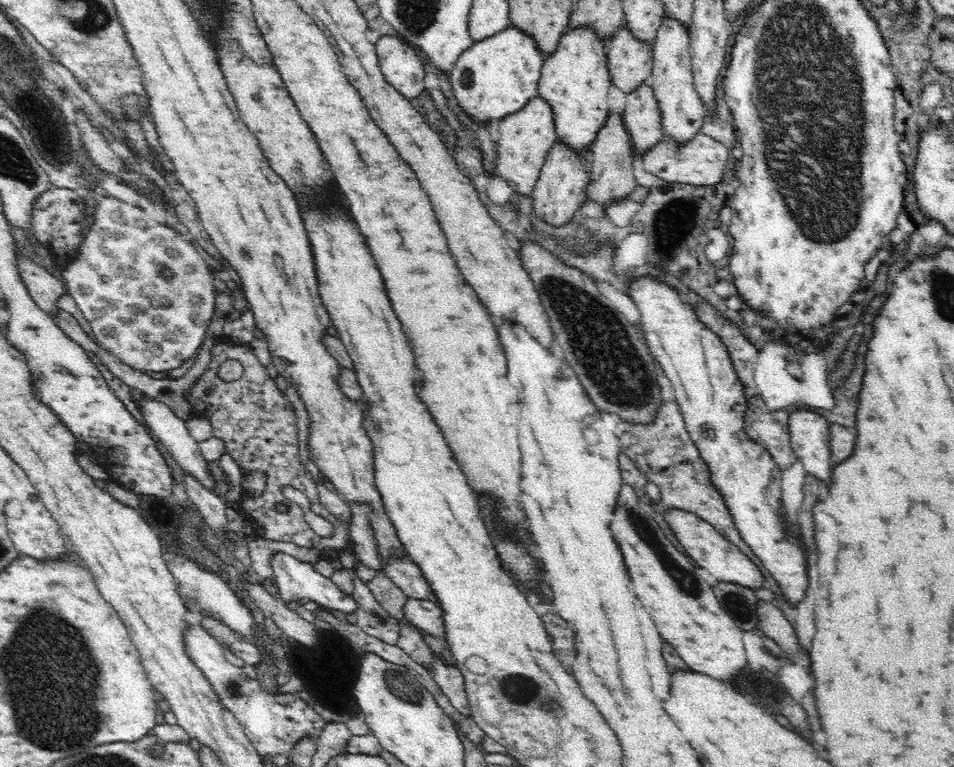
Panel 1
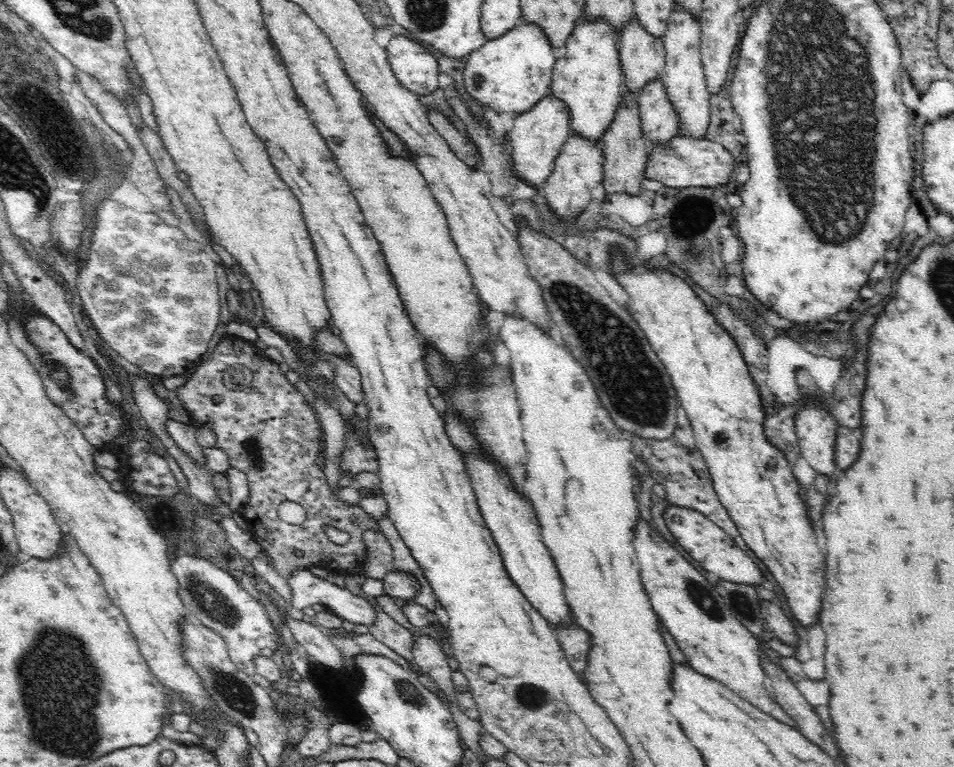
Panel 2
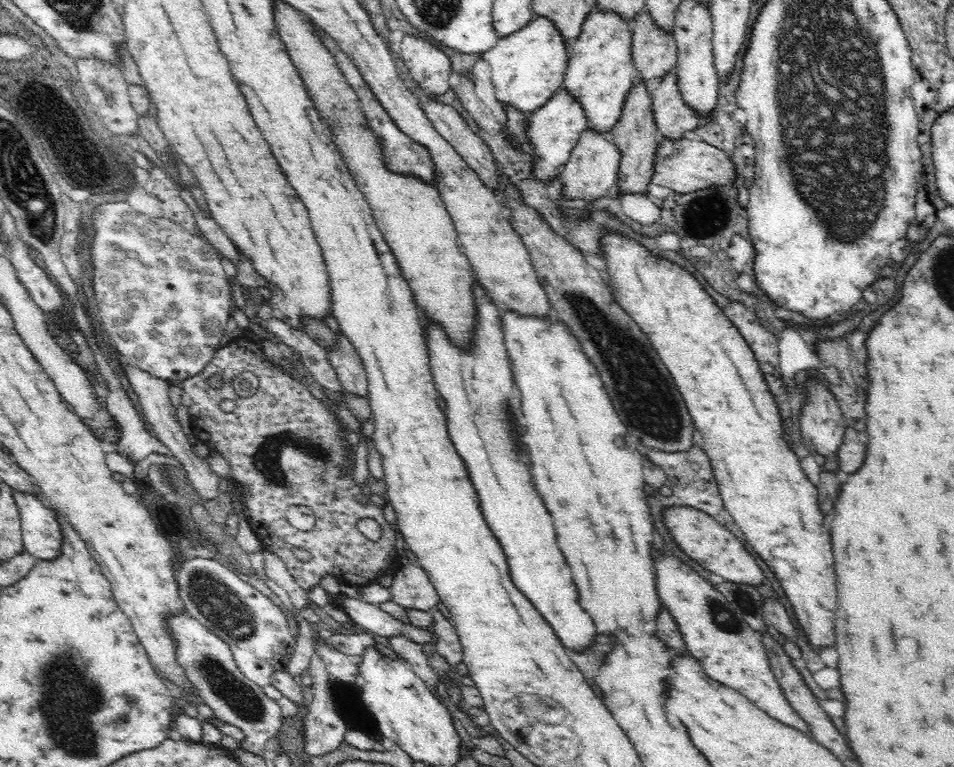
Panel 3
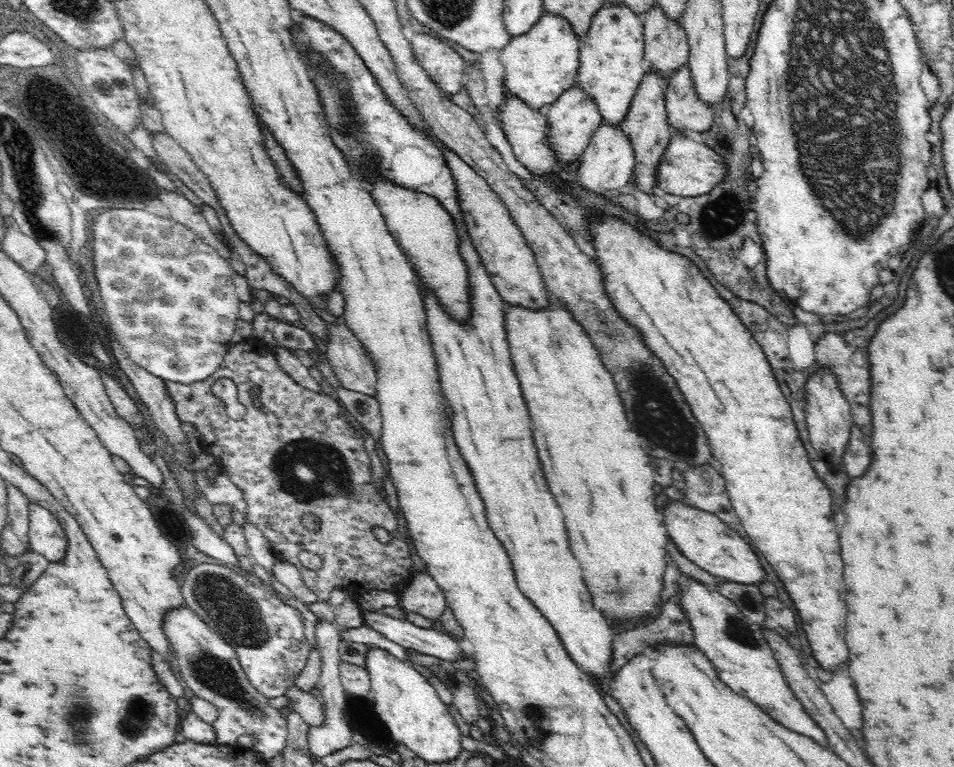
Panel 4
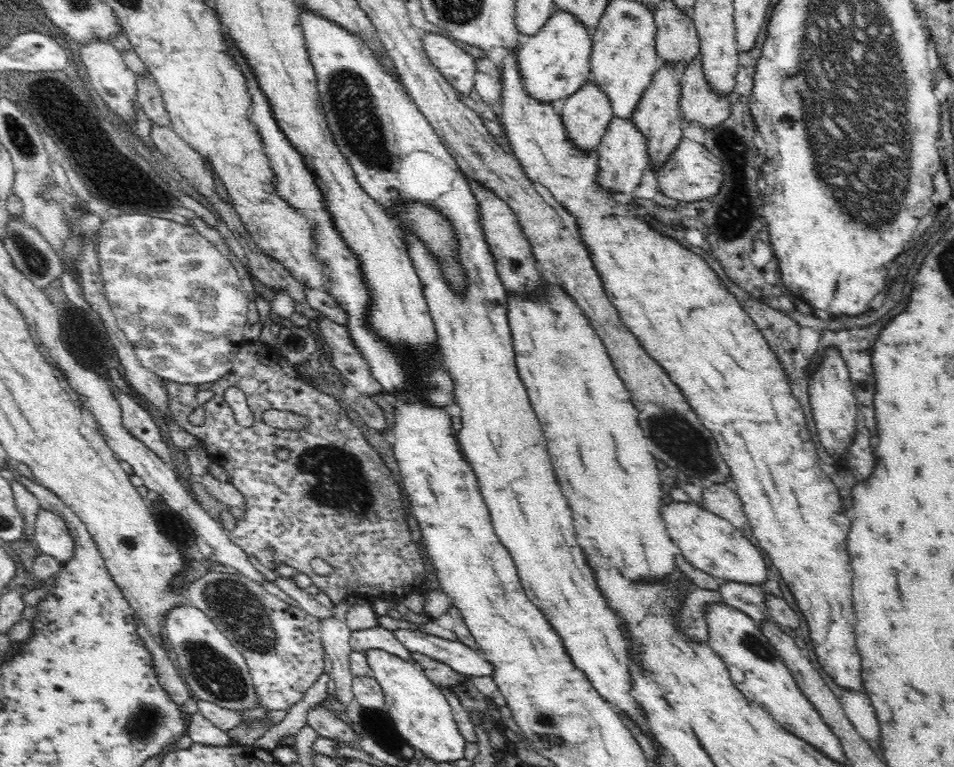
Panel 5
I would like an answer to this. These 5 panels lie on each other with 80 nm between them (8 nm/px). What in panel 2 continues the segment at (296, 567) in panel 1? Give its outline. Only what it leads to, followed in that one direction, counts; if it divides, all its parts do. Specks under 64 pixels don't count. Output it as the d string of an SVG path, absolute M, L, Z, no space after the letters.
M298 571L293 577L288 578L288 582L294 593L292 598L294 607L289 613L290 617L296 621L303 622L307 619L303 615L303 609L323 605L334 611L337 616L352 622L356 626L364 625L370 628L377 623L378 611L376 611L376 607L366 597L353 595L348 589L340 588L339 585L322 580L312 574L311 571Z

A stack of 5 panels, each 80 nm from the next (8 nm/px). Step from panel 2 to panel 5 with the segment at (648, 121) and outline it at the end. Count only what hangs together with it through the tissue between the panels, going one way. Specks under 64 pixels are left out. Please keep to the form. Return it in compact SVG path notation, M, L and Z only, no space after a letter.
M701 57L681 76L681 106L678 115L684 121L696 122L706 128L719 126L731 117L729 94L716 92L703 71Z

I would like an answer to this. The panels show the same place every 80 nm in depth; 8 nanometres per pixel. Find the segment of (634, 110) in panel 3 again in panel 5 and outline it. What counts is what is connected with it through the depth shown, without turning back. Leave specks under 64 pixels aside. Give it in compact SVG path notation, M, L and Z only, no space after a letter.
M664 64L653 74L652 82L641 95L640 102L632 113L630 121L637 127L638 132L645 134L651 162L656 164L656 167L667 161L683 141L685 121L678 115L682 94L681 78L678 76L675 65Z

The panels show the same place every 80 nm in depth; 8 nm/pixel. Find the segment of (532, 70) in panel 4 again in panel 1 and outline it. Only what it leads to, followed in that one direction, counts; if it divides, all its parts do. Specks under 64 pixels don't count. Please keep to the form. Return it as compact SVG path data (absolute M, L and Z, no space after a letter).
M512 26L490 38L475 41L457 58L454 70L450 72L456 102L474 122L486 123L492 118L499 120L514 114L531 98L538 96L537 83L546 58L547 55L534 44L532 36Z

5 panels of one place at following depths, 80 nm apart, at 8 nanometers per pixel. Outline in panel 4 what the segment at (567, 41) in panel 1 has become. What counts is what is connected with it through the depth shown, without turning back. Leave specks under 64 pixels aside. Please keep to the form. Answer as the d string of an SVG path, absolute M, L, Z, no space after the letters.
M608 1L592 17L591 25L579 44L579 71L576 74L576 87L584 89L596 101L605 124L618 125L625 119L637 88L642 79L648 76L644 74L644 66L640 66L640 19L643 21L642 13L633 12L625 4Z

